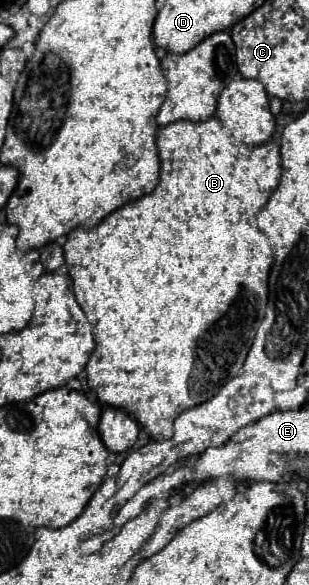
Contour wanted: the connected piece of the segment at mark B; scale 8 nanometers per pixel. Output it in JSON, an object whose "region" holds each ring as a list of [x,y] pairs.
{"region":[[[212,115],[204,121],[192,121],[192,119],[180,119],[168,125],[158,127],[158,151],[162,159],[162,175],[160,183],[152,193],[146,193],[138,199],[126,201],[120,205],[120,209],[112,209],[104,221],[96,223],[94,227],[80,225],[68,233],[68,241],[64,245],[68,269],[74,281],[74,291],[80,307],[84,309],[88,321],[94,325],[96,335],[96,349],[88,361],[88,385],[98,393],[98,399],[108,405],[126,407],[132,411],[140,423],[144,423],[154,437],[172,437],[172,425],[180,411],[190,409],[212,395],[218,393],[218,389],[224,385],[224,381],[238,375],[244,367],[246,355],[254,341],[256,323],[264,319],[266,315],[266,291],[268,291],[268,275],[274,261],[274,249],[264,231],[254,225],[258,213],[266,205],[268,197],[280,183],[282,173],[282,155],[280,145],[276,141],[266,141],[260,145],[244,145],[238,143],[228,129],[224,129],[222,121]]]}

